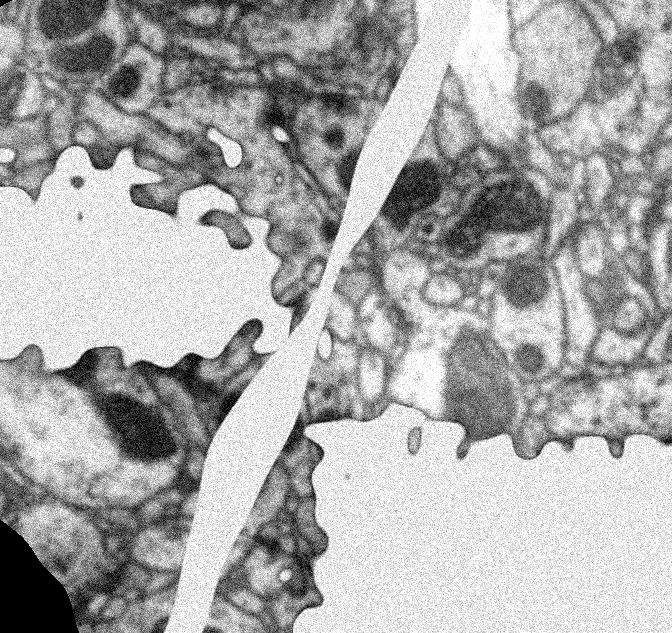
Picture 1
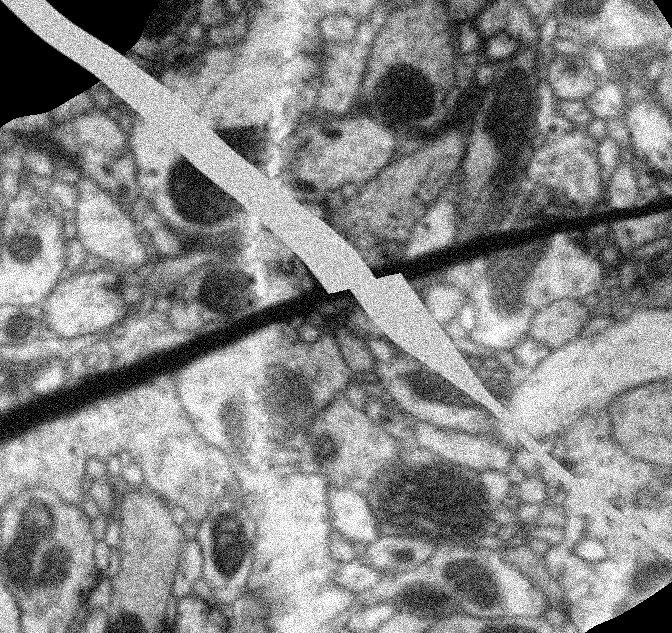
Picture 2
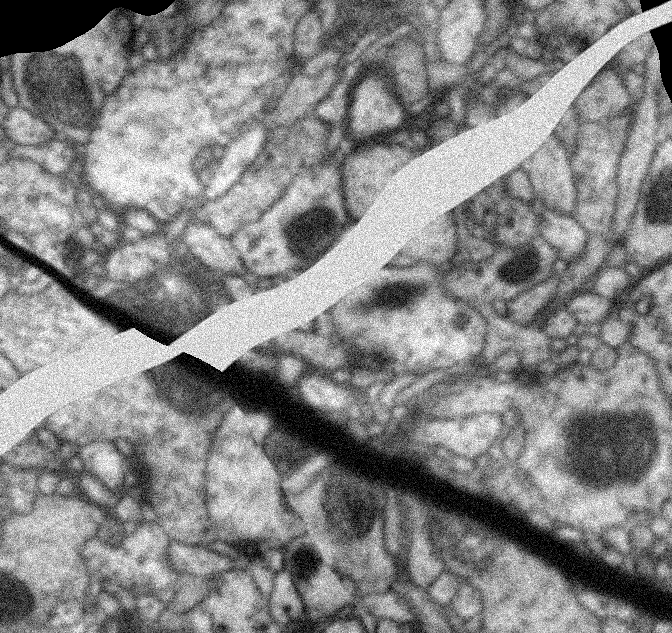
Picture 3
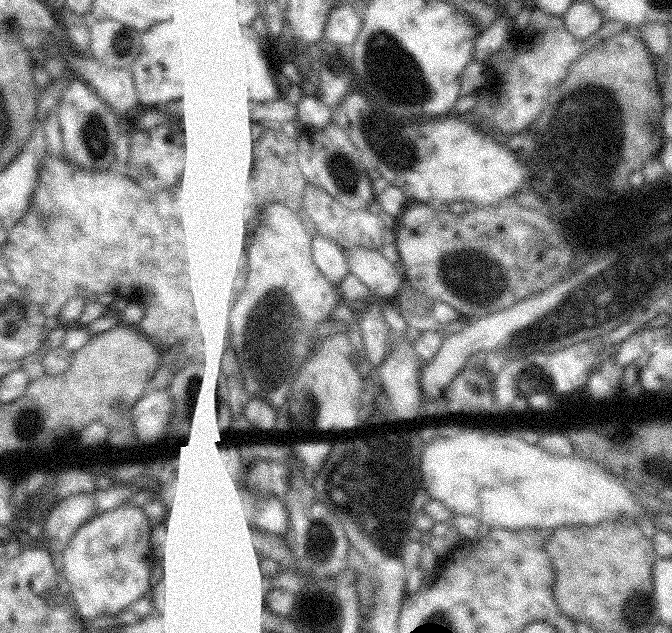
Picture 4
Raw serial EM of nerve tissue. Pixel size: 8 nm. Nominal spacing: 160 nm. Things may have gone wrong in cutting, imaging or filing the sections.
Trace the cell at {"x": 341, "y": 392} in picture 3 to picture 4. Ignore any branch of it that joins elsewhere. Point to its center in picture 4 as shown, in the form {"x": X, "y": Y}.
{"x": 372, "y": 268}

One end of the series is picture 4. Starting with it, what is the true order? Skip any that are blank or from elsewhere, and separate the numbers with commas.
4, 2, 1, 3

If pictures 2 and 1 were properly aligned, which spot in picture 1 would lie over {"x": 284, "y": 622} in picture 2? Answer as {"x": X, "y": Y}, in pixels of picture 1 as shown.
{"x": 649, "y": 426}

